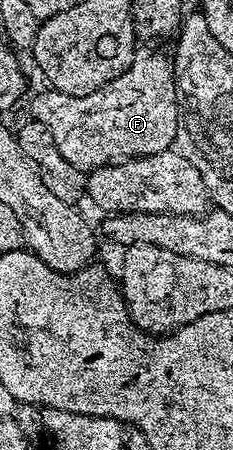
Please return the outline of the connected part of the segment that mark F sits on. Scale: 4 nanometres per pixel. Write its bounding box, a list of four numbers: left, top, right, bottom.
[31,50,178,173]

